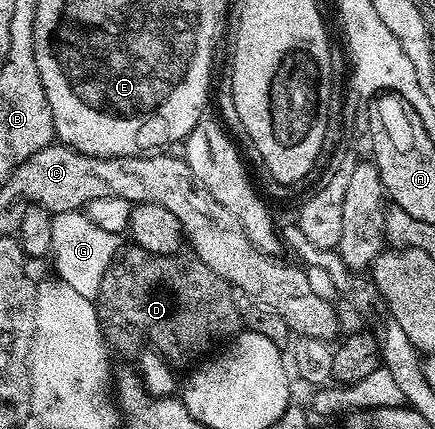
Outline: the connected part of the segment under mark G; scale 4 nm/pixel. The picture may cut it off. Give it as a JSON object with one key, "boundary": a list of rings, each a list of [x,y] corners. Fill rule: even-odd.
{"boundary":[[[72,209],[66,213],[53,214],[51,262],[53,261],[54,267],[57,268],[56,276],[75,291],[79,291],[79,295],[96,299],[107,267],[119,256],[119,250],[122,248],[121,240],[118,234],[103,231],[103,227],[91,223],[88,212]]]}

